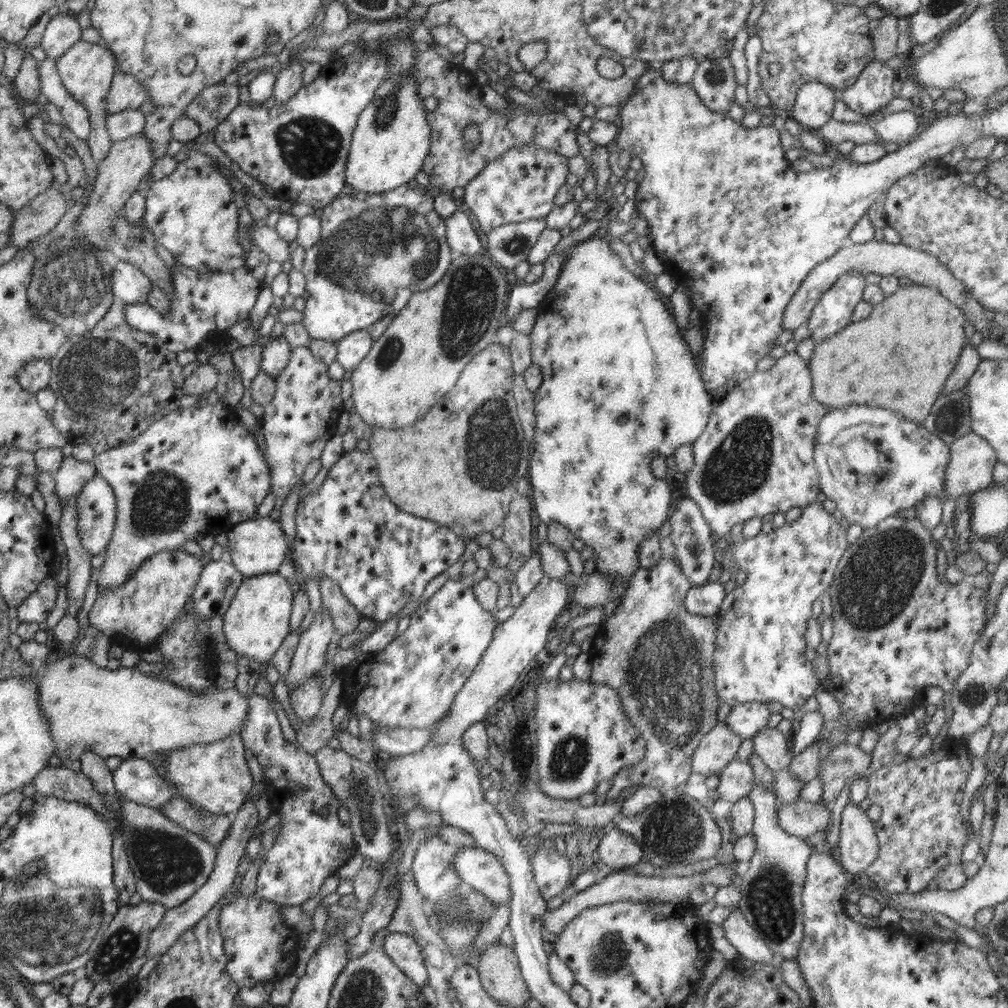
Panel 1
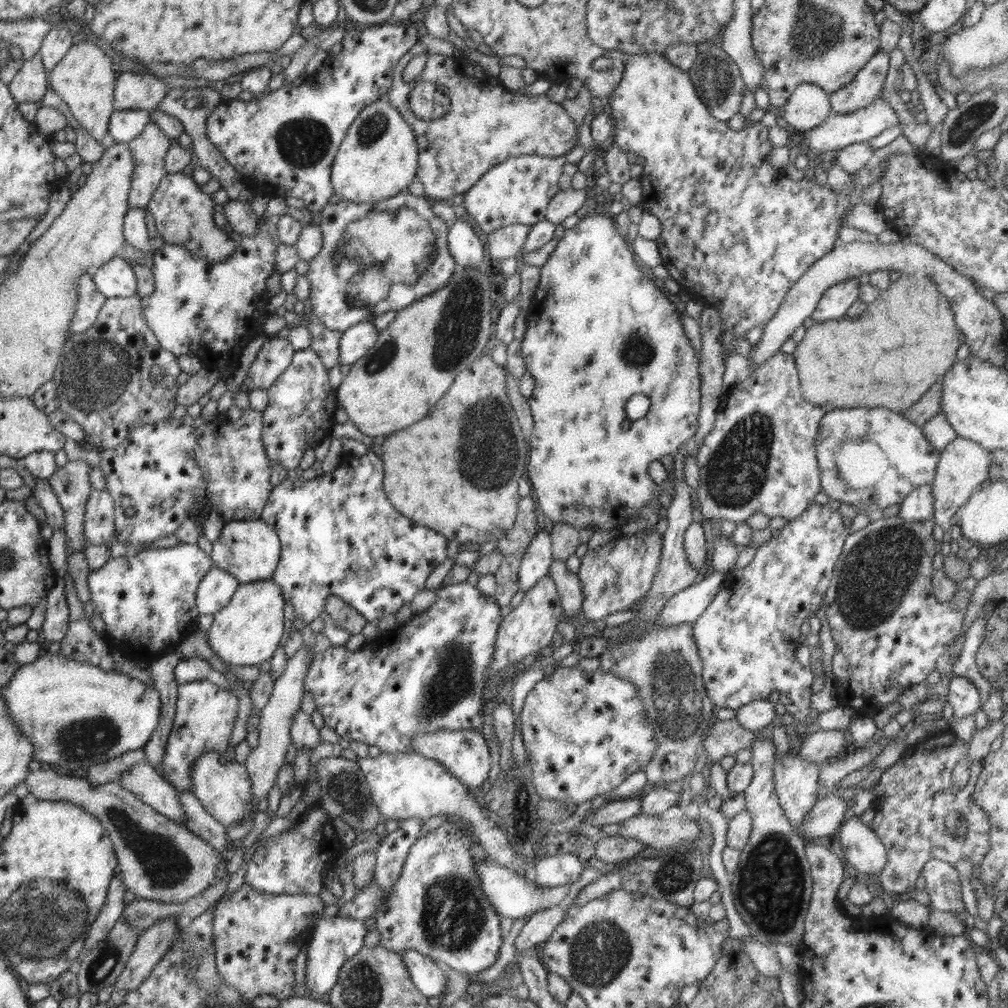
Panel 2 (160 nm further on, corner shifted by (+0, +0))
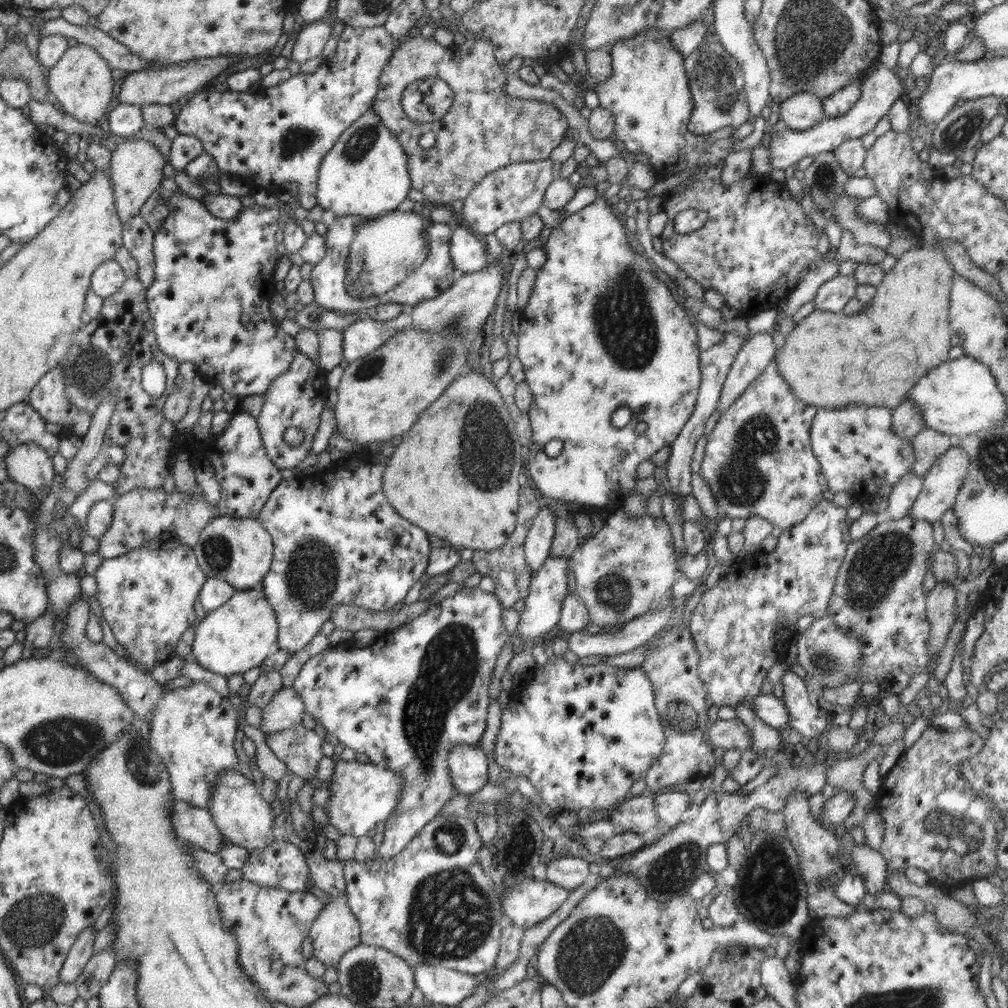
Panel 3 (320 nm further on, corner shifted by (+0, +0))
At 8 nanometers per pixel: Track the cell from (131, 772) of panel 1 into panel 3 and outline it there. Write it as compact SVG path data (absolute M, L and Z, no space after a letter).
M173 798L171 821L177 839L186 846L217 854L223 847L223 835L214 824L208 809Z

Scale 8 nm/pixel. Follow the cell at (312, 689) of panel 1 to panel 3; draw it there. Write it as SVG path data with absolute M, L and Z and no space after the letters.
M300 723L290 729L267 734L270 750L287 766L287 770L300 778L313 779L316 776L318 762L324 758L323 743L314 729L308 729Z

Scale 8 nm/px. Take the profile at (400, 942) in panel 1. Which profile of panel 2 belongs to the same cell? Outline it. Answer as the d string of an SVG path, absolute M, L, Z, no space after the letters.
M405 950L400 956L417 989L428 998L439 998L447 984L445 970L430 957L415 950Z

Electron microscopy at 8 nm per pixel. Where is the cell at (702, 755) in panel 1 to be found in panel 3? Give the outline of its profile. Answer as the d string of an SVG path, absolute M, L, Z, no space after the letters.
M738 717L729 720L718 719L709 725L707 733L718 753L730 749L743 751L751 748L751 732Z

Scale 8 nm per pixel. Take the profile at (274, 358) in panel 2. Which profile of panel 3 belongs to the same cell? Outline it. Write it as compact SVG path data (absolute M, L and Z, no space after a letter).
M177 194L173 196L175 200L174 212L168 214L164 220L162 228L153 233L153 255L155 256L154 280L152 284L145 289L145 301L154 323L154 334L159 349L165 356L176 360L178 364L184 362L194 363L198 373L207 376L214 385L220 384L222 388L232 394L243 398L245 396L263 395L272 381L280 376L292 364L294 356L299 352L294 337L288 335L277 325L276 320L270 312L272 296L277 292L275 289L276 279L274 279L274 266L281 258L276 249L276 231L279 229L278 219L279 210L267 208L257 203L248 207L242 207L242 212L238 214L236 220L220 220L213 216L200 199L193 199L187 194Z

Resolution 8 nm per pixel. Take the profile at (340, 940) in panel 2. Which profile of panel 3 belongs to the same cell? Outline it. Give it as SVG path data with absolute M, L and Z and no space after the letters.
M345 894L330 898L309 930L309 936L315 948L313 957L318 959L326 968L332 967L335 969L342 955L361 943L360 927L358 919L348 906Z

